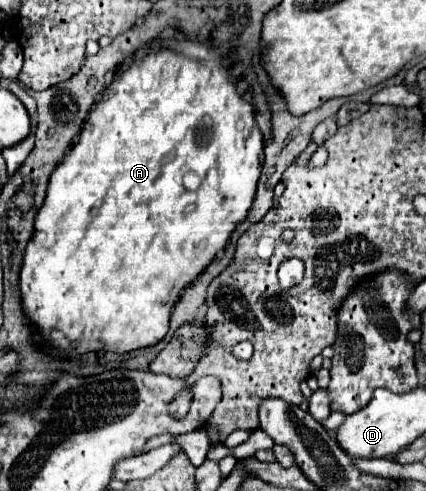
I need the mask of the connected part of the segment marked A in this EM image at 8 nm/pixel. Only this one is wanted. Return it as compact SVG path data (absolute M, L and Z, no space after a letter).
M171 39L169 43L175 43L173 47L179 47L179 53L171 49L161 49L161 51L151 49L141 61L133 63L103 91L101 101L91 109L83 125L79 141L71 147L71 151L63 157L63 161L53 171L47 187L47 197L35 217L35 233L29 245L25 247L27 255L23 255L23 265L19 275L21 305L27 319L39 331L41 339L59 351L69 349L67 339L71 343L79 343L73 345L75 351L71 349L71 353L79 357L97 351L129 353L135 349L157 345L169 331L169 315L179 299L179 293L201 271L205 271L205 267L219 255L219 251L225 249L231 233L247 217L247 211L251 209L255 187L261 175L261 161L263 161L263 135L253 117L255 109L235 91L235 85L229 79L229 71L221 67L221 57L217 49L189 39L185 41Z

